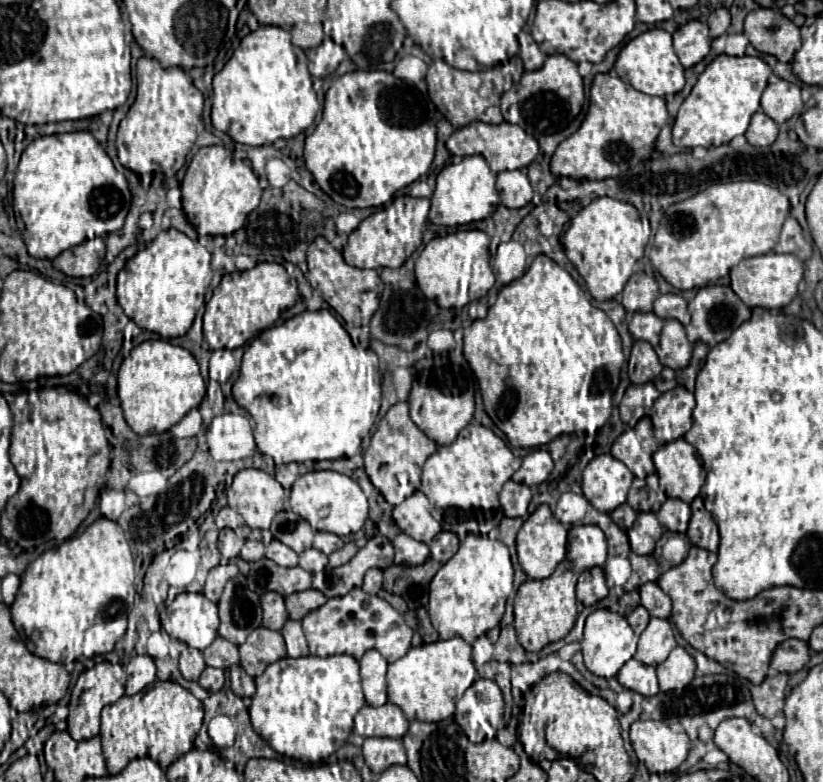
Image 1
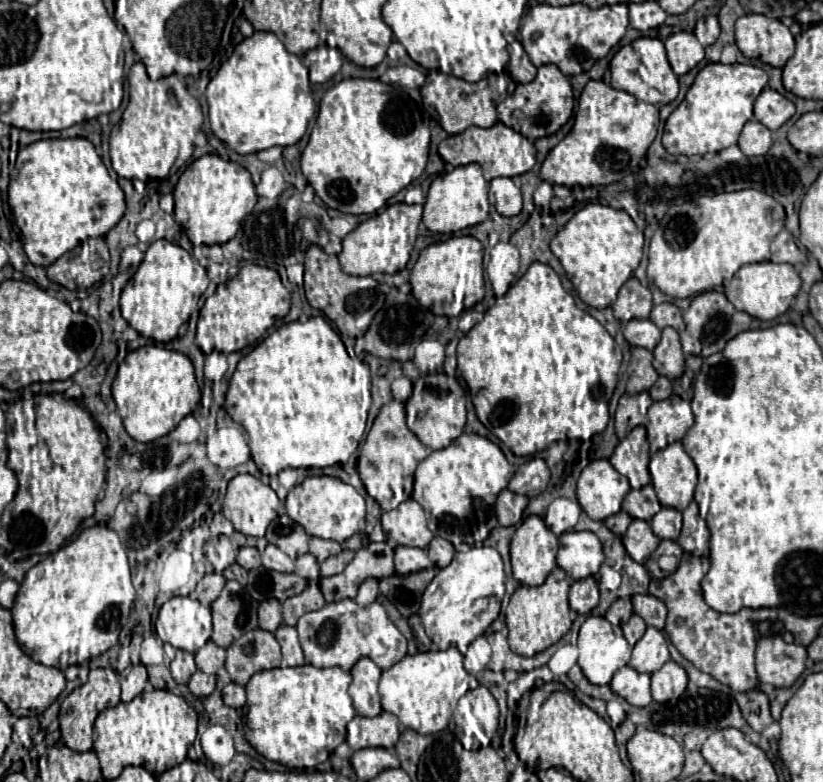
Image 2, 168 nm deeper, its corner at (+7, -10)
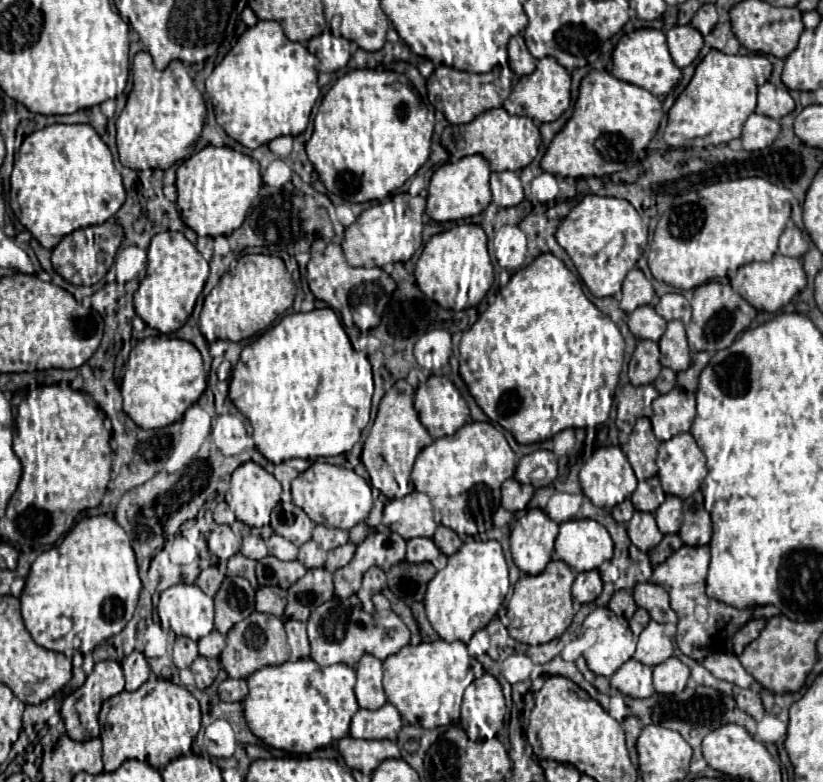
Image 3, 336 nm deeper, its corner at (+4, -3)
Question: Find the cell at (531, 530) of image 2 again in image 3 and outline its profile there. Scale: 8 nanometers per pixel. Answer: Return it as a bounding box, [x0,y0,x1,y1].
[510,508,558,574]

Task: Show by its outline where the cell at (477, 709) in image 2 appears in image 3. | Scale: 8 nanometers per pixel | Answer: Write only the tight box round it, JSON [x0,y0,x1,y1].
[460,674,504,742]

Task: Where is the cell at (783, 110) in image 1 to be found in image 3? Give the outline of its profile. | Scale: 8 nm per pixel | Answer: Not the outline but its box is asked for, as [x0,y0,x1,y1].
[756,82,794,120]

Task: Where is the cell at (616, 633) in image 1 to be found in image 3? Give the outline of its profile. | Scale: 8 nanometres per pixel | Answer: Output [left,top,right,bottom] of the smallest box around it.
[582,608,636,678]

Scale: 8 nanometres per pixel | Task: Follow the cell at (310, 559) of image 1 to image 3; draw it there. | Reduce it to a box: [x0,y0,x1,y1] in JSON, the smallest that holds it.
[298,540,326,570]

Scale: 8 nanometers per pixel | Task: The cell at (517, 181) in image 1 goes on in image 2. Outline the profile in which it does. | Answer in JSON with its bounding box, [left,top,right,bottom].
[489,177,521,217]

